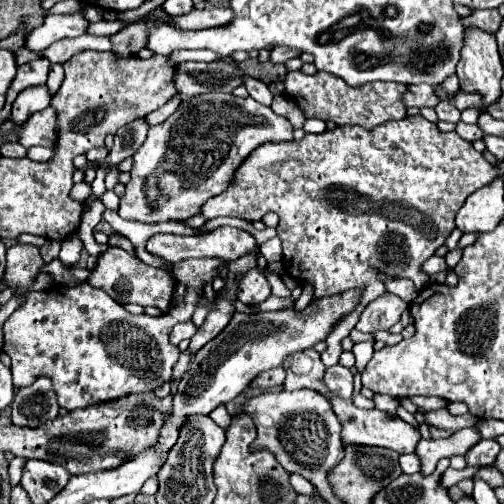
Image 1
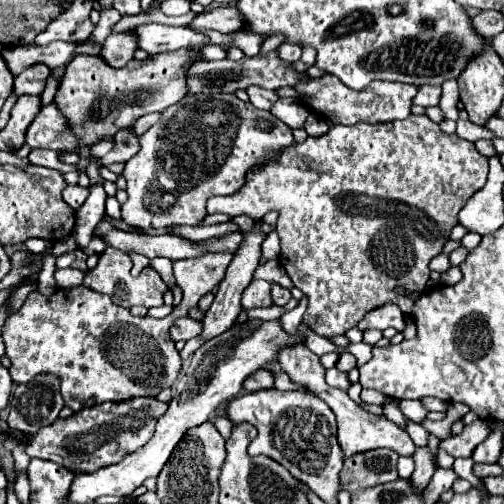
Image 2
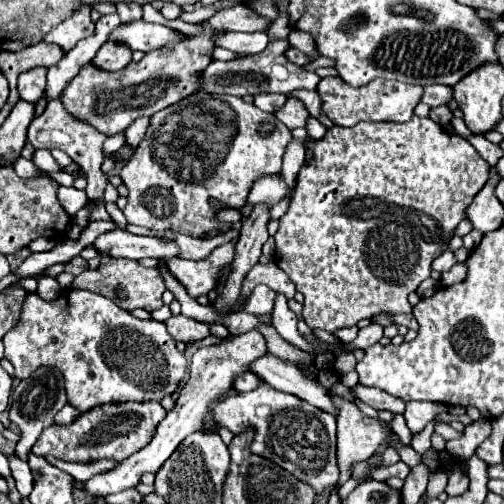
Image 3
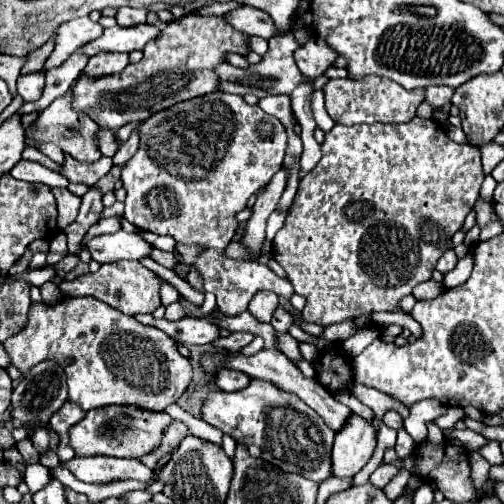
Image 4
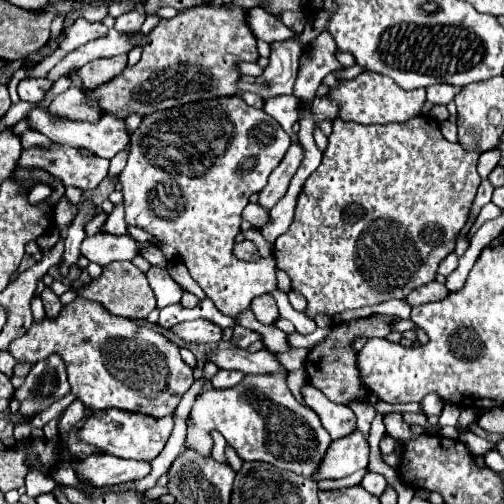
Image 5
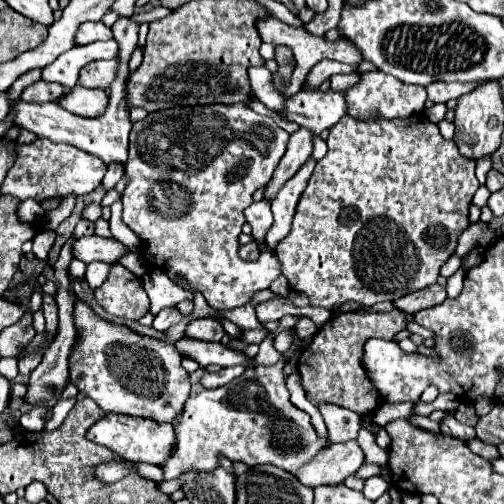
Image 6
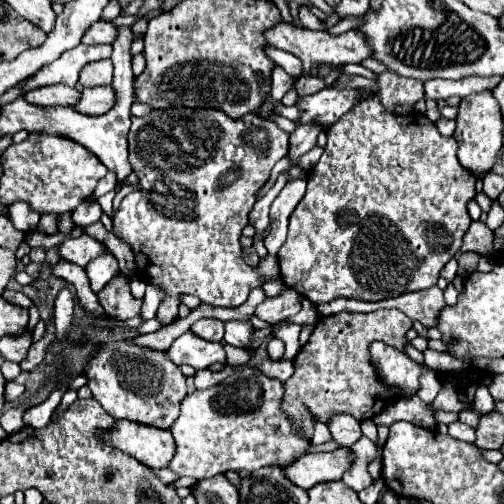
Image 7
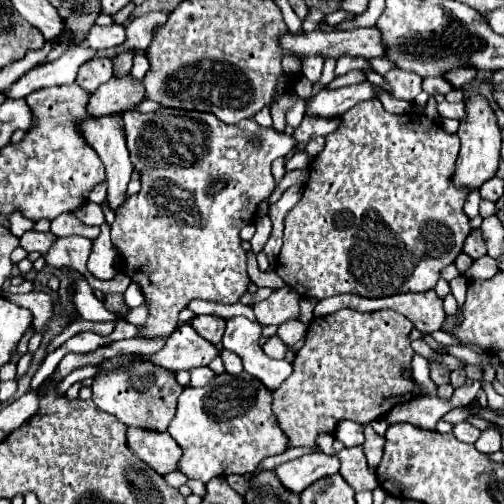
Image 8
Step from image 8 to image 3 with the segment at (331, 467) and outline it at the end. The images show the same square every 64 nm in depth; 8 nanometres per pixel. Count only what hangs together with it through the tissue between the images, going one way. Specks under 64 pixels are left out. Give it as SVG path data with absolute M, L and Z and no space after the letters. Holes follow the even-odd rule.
M328 390L328 396L332 398L332 402L334 402L336 410L338 410L338 466L340 466L340 482L342 484L350 478L350 466L356 464L356 462L366 460L368 456L372 456L372 452L376 452L378 446L382 446L384 442L388 442L410 468L416 466L422 460L422 456L410 444L400 442L398 434L394 434L386 422L374 420L374 418L362 414L356 408L356 404L352 404L350 400L346 400L342 396L334 396L330 390Z

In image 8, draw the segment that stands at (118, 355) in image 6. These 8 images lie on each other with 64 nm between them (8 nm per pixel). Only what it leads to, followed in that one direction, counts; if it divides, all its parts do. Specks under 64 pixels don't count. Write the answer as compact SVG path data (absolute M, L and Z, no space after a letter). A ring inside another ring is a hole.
M122 354L118 358L98 364L100 372L92 382L92 400L98 408L114 414L126 426L164 432L176 416L176 402L182 394L182 386L176 382L176 372L144 360L140 354Z

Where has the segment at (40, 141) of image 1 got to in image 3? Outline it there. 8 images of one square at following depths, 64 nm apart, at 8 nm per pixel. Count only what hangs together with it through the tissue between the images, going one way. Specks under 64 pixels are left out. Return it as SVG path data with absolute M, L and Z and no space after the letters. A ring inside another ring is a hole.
M50 100L48 102L48 108L36 116L28 128L28 142L34 146L34 148L48 148L48 150L64 150L74 162L78 162L84 170L84 176L88 180L88 186L86 186L86 194L88 194L88 200L98 200L98 210L92 212L90 220L110 220L106 208L104 208L104 202L102 202L102 194L104 194L104 188L108 184L104 172L102 172L102 162L104 162L104 152L102 152L102 142L106 140L104 134L96 132L96 128L88 128L88 124L80 122L80 120L72 120L72 116L68 116L68 112L64 112L64 106L60 104L60 100Z

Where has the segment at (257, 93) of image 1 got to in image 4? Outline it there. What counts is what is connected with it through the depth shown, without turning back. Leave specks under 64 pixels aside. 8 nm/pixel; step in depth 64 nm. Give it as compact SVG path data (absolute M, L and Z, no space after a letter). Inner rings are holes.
M266 96L258 102L258 106L266 112L276 116L280 122L284 122L286 132L290 132L294 128L292 122L292 106L290 106L290 96Z

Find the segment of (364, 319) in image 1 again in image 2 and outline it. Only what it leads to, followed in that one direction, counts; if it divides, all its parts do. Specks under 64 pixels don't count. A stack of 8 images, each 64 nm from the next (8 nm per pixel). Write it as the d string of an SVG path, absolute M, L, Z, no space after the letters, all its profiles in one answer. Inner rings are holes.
M388 304L388 306L380 306L380 308L374 308L370 312L366 312L366 316L358 322L358 328L364 332L364 330L386 330L390 326L394 326L396 330L402 330L404 328L404 314L398 306L394 304Z

